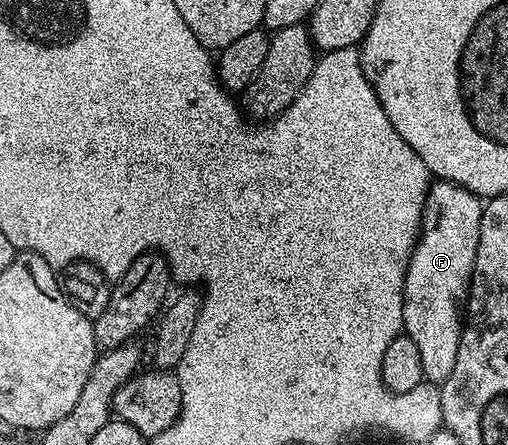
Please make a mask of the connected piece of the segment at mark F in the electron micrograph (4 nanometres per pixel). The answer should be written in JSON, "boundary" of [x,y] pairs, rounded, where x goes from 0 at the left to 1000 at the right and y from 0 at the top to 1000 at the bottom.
{"boundary":[[[858,404],[843,425],[835,479],[827,483],[827,526],[819,535],[819,551],[795,618],[793,744],[823,775],[837,856],[852,854],[852,865],[858,867],[886,849],[886,831],[894,831],[894,813],[902,813],[902,769],[913,748],[921,647],[929,638],[951,479],[947,443],[909,418],[888,413],[884,404]]]}

